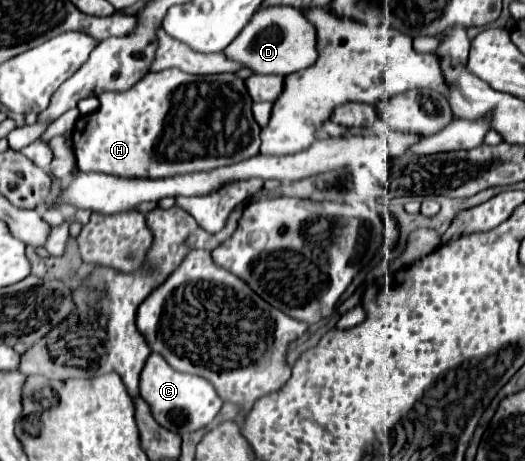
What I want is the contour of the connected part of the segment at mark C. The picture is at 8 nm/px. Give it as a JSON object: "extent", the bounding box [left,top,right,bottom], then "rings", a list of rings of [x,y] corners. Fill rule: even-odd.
{"extent":[140,353,224,435],"rings":[[[152,353],[146,361],[146,367],[142,369],[140,395],[150,405],[154,419],[168,431],[174,429],[174,433],[180,433],[180,435],[194,433],[194,431],[206,427],[218,415],[218,411],[224,403],[220,399],[220,395],[216,393],[216,389],[206,379],[172,369],[164,361],[164,357],[158,353]]]}

